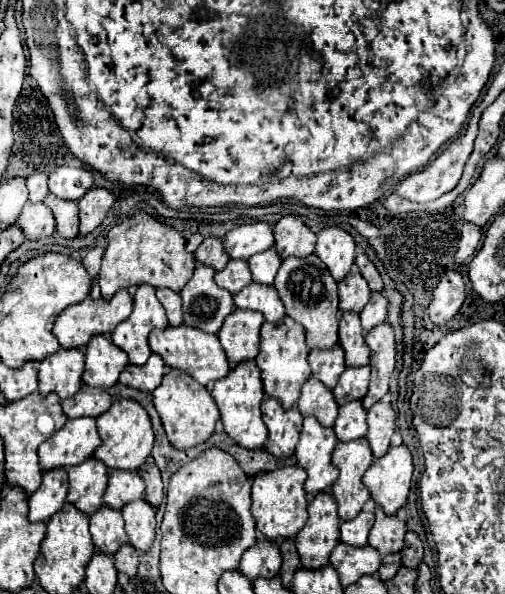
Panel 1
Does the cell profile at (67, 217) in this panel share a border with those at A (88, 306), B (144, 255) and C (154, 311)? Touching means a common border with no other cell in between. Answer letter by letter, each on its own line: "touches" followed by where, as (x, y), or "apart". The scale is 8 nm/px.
A: apart
B: apart
C: apart

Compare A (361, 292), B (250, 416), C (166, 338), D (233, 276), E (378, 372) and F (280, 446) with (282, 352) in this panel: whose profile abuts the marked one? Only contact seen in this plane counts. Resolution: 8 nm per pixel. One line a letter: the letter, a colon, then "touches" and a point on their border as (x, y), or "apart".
A: apart
B: touches (260, 376)
C: apart
D: apart
E: apart
F: touches (280, 401)

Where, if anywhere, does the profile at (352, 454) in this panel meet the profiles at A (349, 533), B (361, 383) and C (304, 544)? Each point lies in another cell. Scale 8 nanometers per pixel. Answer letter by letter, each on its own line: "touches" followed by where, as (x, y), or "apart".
A: touches (352, 517)
B: apart
C: touches (337, 504)

